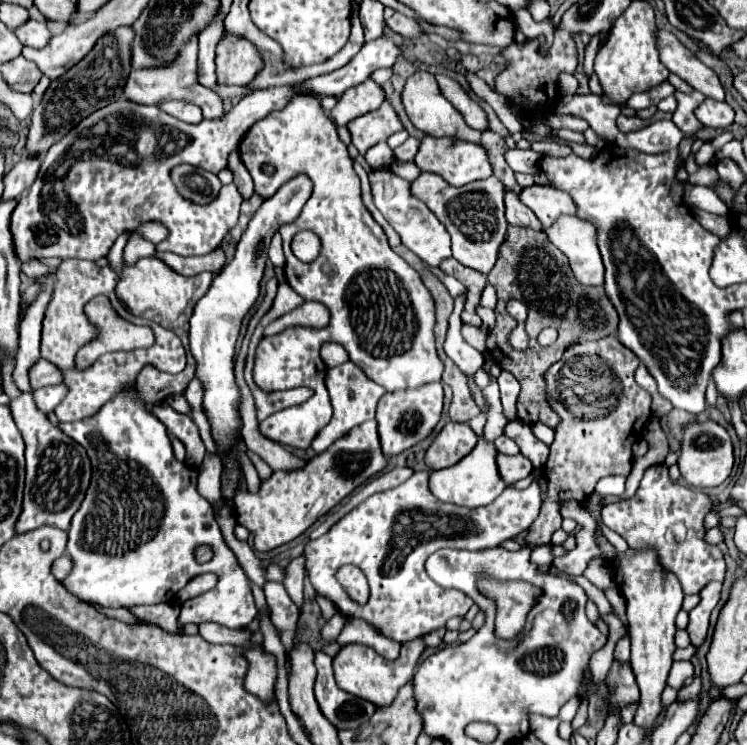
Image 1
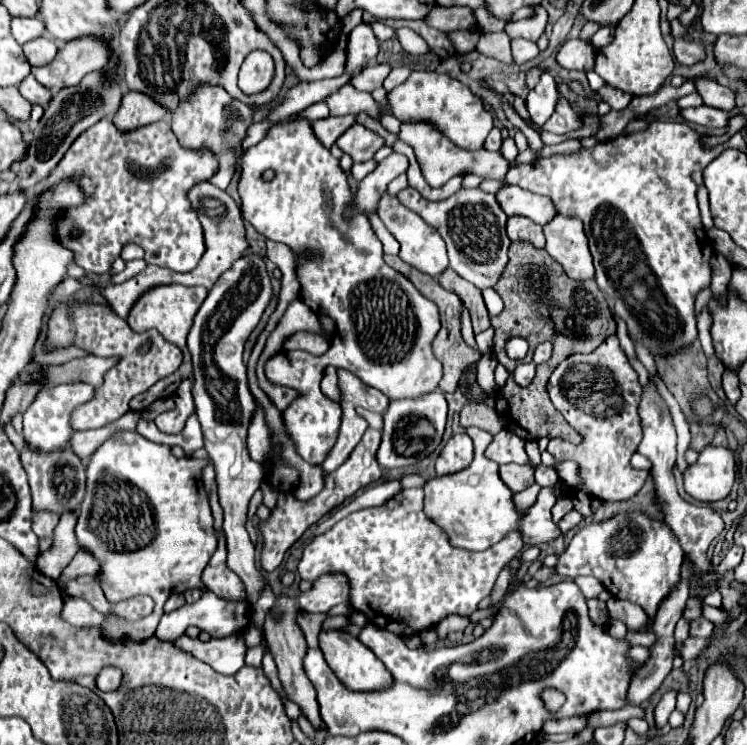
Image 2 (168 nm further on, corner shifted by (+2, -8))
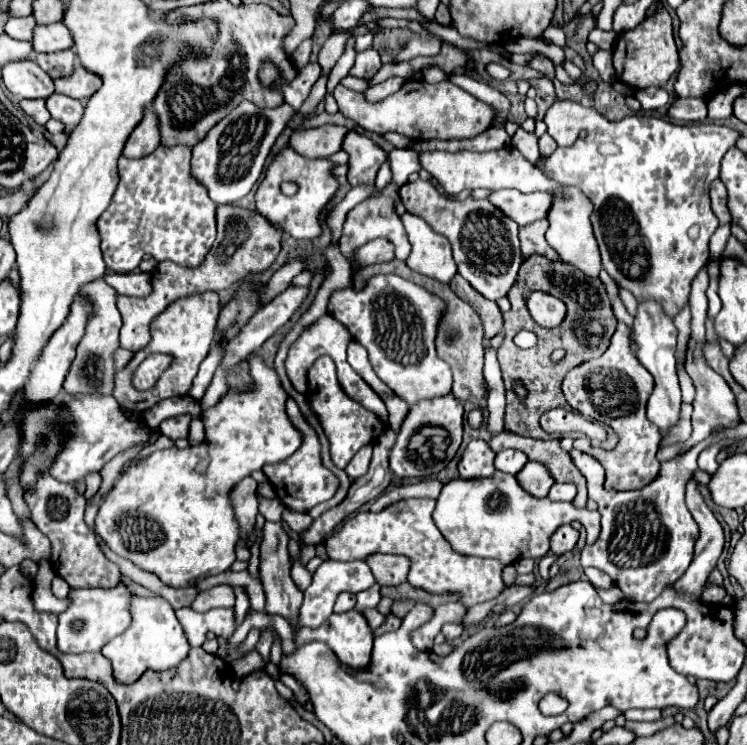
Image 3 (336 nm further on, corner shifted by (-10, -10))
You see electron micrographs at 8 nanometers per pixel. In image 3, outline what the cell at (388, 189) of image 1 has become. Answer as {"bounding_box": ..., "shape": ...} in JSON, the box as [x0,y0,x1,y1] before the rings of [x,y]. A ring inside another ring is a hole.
{"bounding_box":[402,212,456,282],"shape":[[[410,212],[402,216],[402,222],[412,244],[412,252],[406,264],[428,278],[450,282],[456,274],[456,264],[448,238],[432,232],[432,228],[428,228],[428,224],[420,216],[414,216]]]}

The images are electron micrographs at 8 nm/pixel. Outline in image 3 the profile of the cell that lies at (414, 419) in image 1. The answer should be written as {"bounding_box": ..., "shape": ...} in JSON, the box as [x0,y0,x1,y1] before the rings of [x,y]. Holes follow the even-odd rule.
{"bounding_box":[390,394,462,478],"shape":[[[452,394],[410,406],[410,416],[404,420],[390,454],[392,472],[398,478],[424,478],[444,470],[462,444],[462,416],[462,404]]]}

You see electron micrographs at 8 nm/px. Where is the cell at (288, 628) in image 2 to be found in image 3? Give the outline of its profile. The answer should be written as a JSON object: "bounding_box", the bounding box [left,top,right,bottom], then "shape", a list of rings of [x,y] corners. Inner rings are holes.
{"bounding_box":[260,522,302,628],"shape":[[[264,522],[262,528],[262,542],[260,542],[260,580],[266,592],[266,612],[284,616],[292,628],[296,628],[298,608],[302,604],[302,592],[290,578],[290,554],[288,554],[288,532],[284,530],[282,522]]]}

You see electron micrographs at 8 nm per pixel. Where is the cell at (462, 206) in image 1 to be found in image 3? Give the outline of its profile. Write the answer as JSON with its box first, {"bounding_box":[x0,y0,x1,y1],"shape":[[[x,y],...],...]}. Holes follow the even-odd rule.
{"bounding_box":[398,178,522,300],"shape":[[[420,178],[416,182],[406,182],[404,186],[400,186],[398,194],[408,212],[426,220],[426,224],[434,232],[450,240],[458,272],[470,282],[474,290],[478,290],[488,300],[498,300],[508,294],[522,264],[518,226],[514,224],[514,220],[488,204],[488,200],[448,200],[428,180]]]}

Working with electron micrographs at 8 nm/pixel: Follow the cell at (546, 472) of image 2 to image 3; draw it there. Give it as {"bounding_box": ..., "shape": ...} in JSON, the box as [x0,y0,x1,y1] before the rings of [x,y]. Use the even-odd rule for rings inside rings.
{"bounding_box":[494,450,528,474],"shape":[[[502,450],[502,452],[496,454],[496,462],[494,464],[496,464],[496,468],[500,472],[518,474],[524,468],[526,462],[528,462],[528,458],[526,458],[524,452],[520,452],[520,450]]]}

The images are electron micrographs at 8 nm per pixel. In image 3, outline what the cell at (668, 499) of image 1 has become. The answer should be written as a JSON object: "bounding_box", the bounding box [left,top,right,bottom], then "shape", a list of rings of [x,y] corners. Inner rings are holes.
{"bounding_box":[630,300,680,434],"shape":[[[640,300],[638,310],[634,316],[632,324],[632,334],[630,340],[636,344],[636,356],[642,362],[642,366],[654,376],[654,392],[648,400],[648,418],[660,428],[664,434],[670,426],[674,426],[680,418],[680,386],[678,386],[678,376],[676,376],[676,326],[672,324],[672,318],[666,316],[662,306],[656,300]]]}

